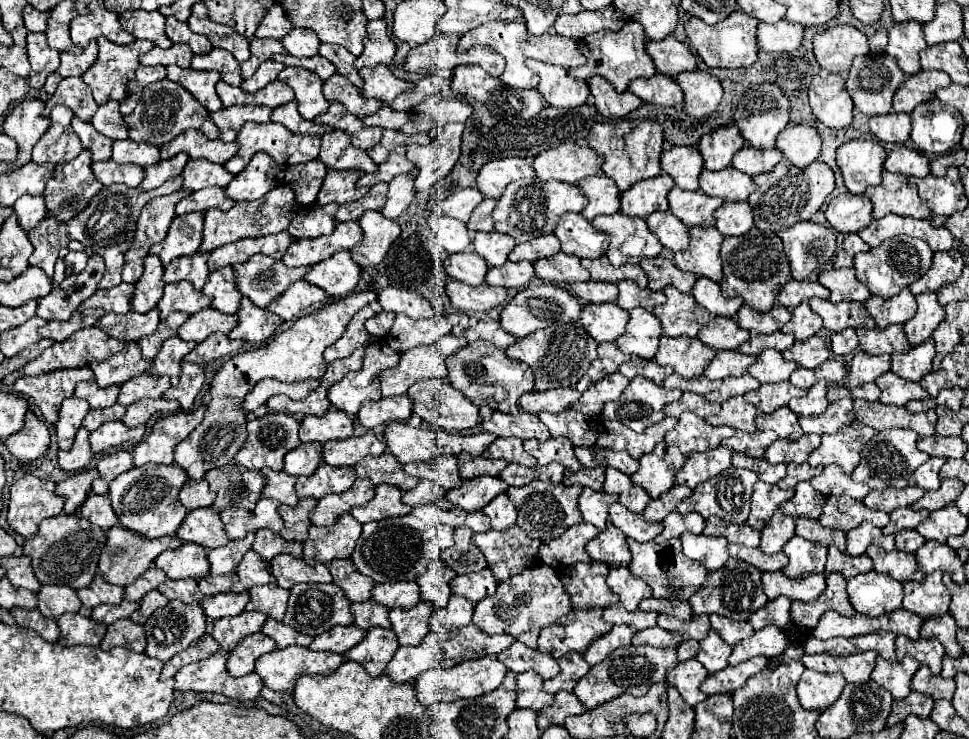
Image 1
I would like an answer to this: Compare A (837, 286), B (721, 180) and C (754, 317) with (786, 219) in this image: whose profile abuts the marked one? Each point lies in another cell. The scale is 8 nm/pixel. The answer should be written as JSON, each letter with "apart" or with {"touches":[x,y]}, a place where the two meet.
{"A":"apart","B":{"touches":[753,190]},"C":"apart"}

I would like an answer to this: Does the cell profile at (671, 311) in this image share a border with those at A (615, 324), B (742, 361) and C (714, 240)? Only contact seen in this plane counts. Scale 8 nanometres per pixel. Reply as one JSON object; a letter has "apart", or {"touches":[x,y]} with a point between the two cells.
{"A":"apart","B":"apart","C":"apart"}

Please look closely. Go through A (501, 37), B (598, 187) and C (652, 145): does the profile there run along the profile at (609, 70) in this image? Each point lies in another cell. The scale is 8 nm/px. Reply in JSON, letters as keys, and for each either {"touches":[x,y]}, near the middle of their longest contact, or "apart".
{"A":{"touches":[582,54]},"B":"apart","C":"apart"}

